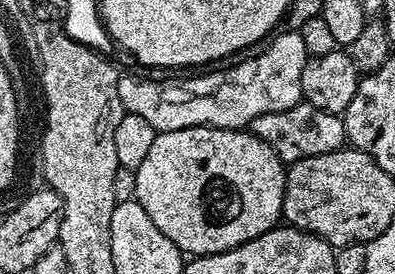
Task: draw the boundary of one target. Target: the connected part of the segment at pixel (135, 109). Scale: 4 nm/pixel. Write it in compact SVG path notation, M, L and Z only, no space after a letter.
M300 31L282 33L282 36L274 35L258 56L218 72L205 70L202 76L185 74L182 80L140 80L137 76L122 75L117 81L121 107L125 112L139 114L139 118L151 122L158 133L204 127L245 130L259 114L294 108L303 100L301 79L307 57Z

